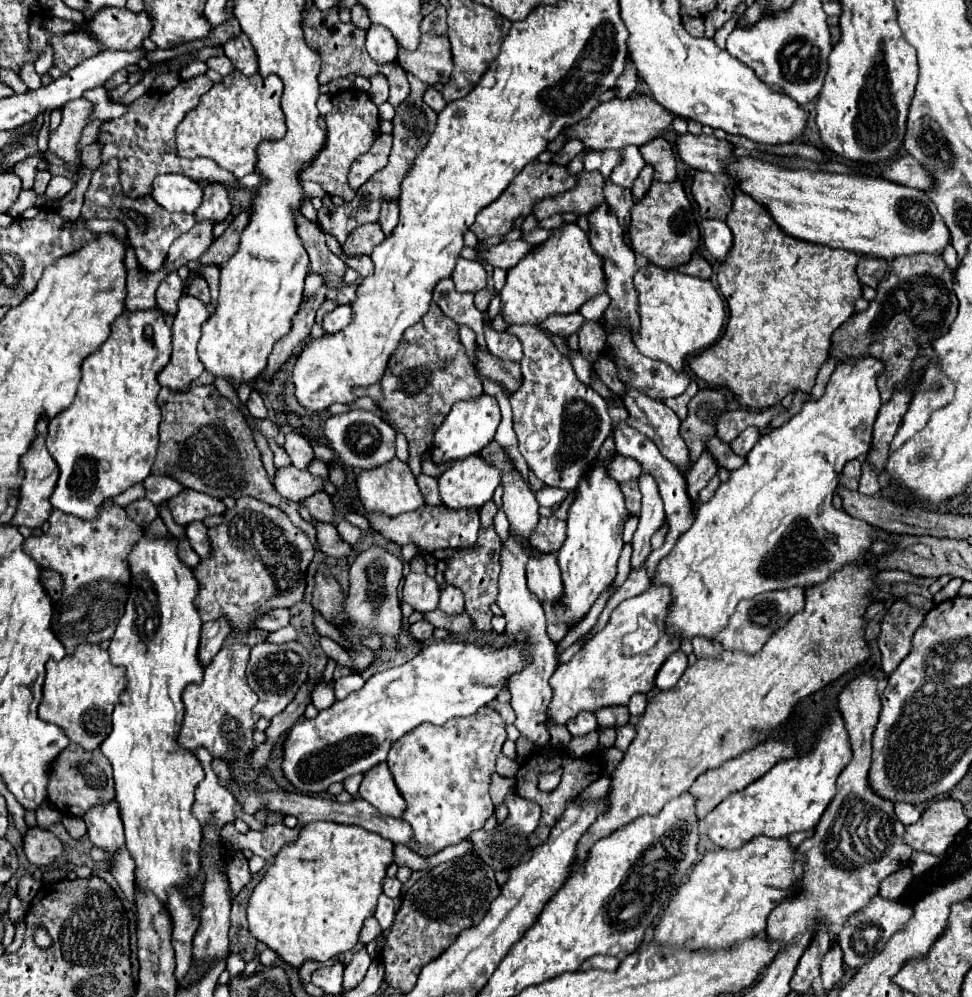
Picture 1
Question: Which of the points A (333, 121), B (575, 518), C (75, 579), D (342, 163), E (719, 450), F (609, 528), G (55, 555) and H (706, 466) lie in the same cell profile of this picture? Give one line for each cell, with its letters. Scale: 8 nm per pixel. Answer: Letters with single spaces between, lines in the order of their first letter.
A D
B F
C G
E
H

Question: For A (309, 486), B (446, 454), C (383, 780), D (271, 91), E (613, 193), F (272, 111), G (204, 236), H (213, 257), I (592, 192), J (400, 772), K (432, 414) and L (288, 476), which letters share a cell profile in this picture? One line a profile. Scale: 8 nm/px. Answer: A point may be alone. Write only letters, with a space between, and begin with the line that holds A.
A L
B
C
D F
E
G
H
I
J
K

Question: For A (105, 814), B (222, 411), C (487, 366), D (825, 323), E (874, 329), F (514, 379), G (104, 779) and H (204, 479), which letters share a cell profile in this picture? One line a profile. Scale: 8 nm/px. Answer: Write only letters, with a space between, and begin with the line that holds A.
A
B H
C F
D
E
G

